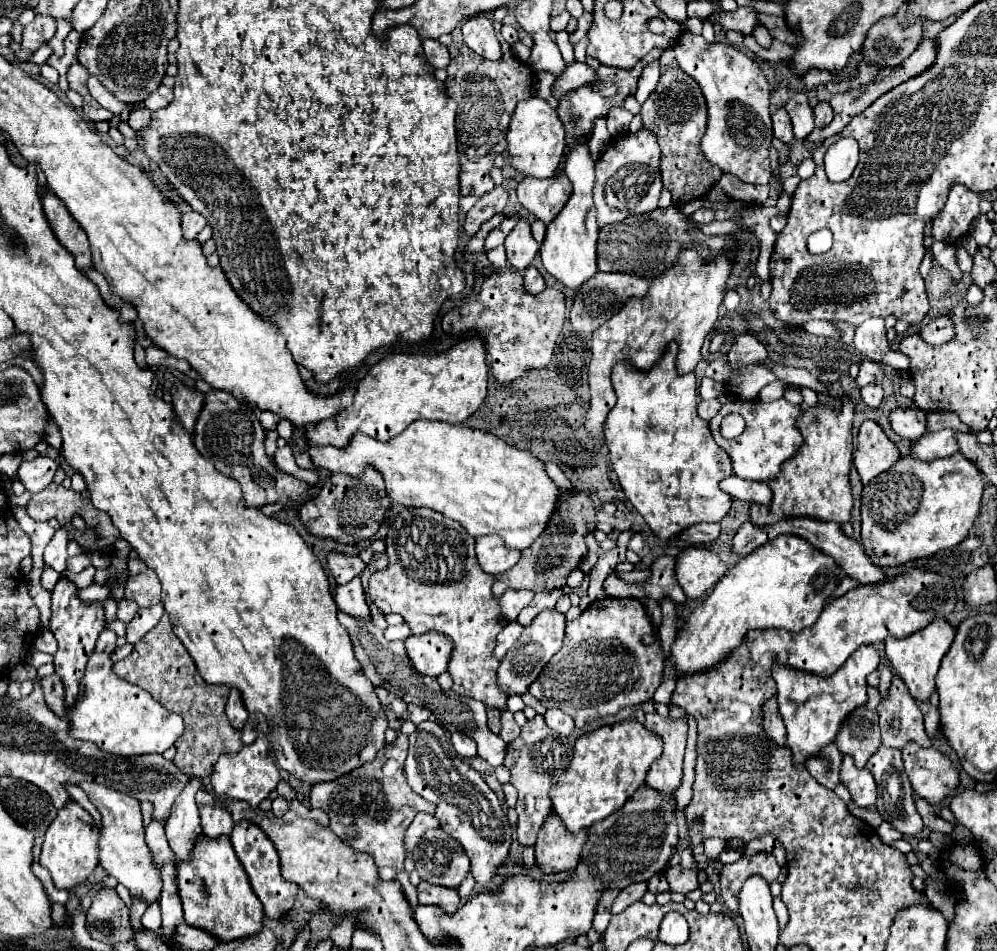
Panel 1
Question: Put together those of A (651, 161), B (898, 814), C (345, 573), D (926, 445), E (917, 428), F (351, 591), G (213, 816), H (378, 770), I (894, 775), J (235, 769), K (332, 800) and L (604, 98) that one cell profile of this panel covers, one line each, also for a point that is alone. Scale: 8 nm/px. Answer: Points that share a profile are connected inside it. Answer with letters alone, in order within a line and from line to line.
A
B I
C
D
E
F
G
H K
J
L

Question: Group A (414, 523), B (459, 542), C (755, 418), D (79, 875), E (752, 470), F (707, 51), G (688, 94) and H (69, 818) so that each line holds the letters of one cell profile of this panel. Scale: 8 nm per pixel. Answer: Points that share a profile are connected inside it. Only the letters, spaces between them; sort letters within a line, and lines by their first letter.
A B
C E
D H
F
G

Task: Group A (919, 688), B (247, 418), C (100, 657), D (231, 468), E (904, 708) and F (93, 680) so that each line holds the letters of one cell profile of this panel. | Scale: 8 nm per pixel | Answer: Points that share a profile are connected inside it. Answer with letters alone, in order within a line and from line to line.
A
B D
C F
E

